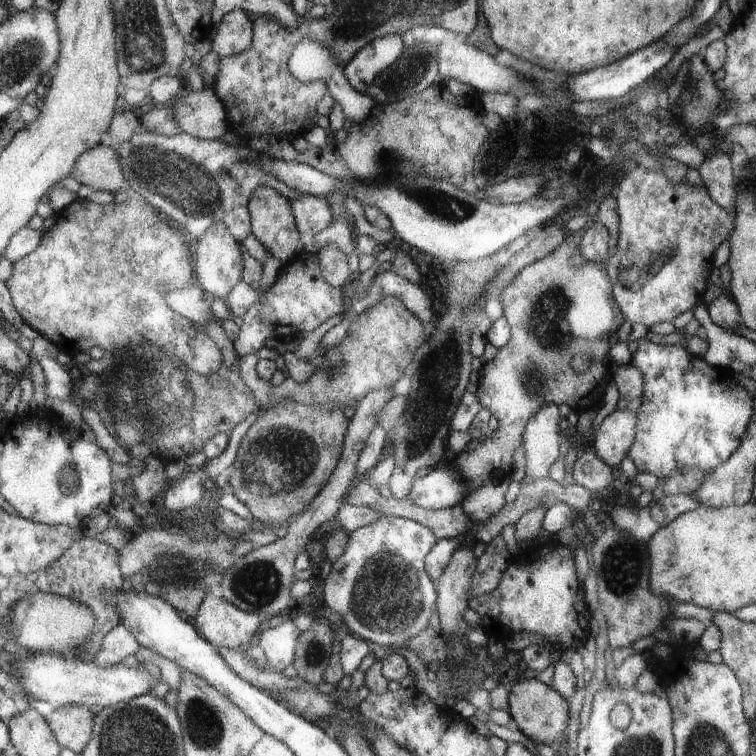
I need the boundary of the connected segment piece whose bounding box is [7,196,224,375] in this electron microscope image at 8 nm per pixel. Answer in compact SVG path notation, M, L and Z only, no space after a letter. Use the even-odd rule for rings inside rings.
M135 196L129 197L122 203L108 203L102 205L101 202L93 202L86 199L77 199L71 206L67 206L65 210L60 210L56 213L55 226L49 231L44 233L41 244L36 251L25 256L21 260L14 263L13 272L7 280L7 284L12 294L13 306L17 309L17 312L25 319L28 326L35 329L39 334L47 337L49 340L53 340L53 332L57 332L62 336L69 344L71 352L81 352L81 350L91 350L93 346L101 346L103 350L107 350L107 353L111 352L111 346L115 346L115 350L123 350L127 346L135 346L143 340L147 342L155 342L159 344L159 348L162 348L167 352L171 352L171 355L187 364L187 366L200 375L212 375L222 368L224 363L223 349L206 333L200 332L200 328L192 322L191 319L183 318L182 314L175 312L174 308L171 308L165 298L157 296L153 286L157 284L157 280L169 280L169 286L175 286L171 284L171 280L185 280L185 278L191 278L193 274L196 274L195 268L193 268L193 251L189 248L189 240L185 242L181 238L181 230L178 225L172 223L169 219L167 221L161 220L157 209L148 203L143 197Z

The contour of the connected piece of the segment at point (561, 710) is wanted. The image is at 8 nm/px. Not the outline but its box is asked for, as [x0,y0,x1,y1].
[508,678,568,745]

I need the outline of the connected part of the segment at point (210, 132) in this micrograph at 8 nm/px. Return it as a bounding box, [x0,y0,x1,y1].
[173,87,231,140]

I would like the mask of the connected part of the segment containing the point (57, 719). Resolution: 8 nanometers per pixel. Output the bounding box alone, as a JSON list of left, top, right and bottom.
[46,705,95,753]

